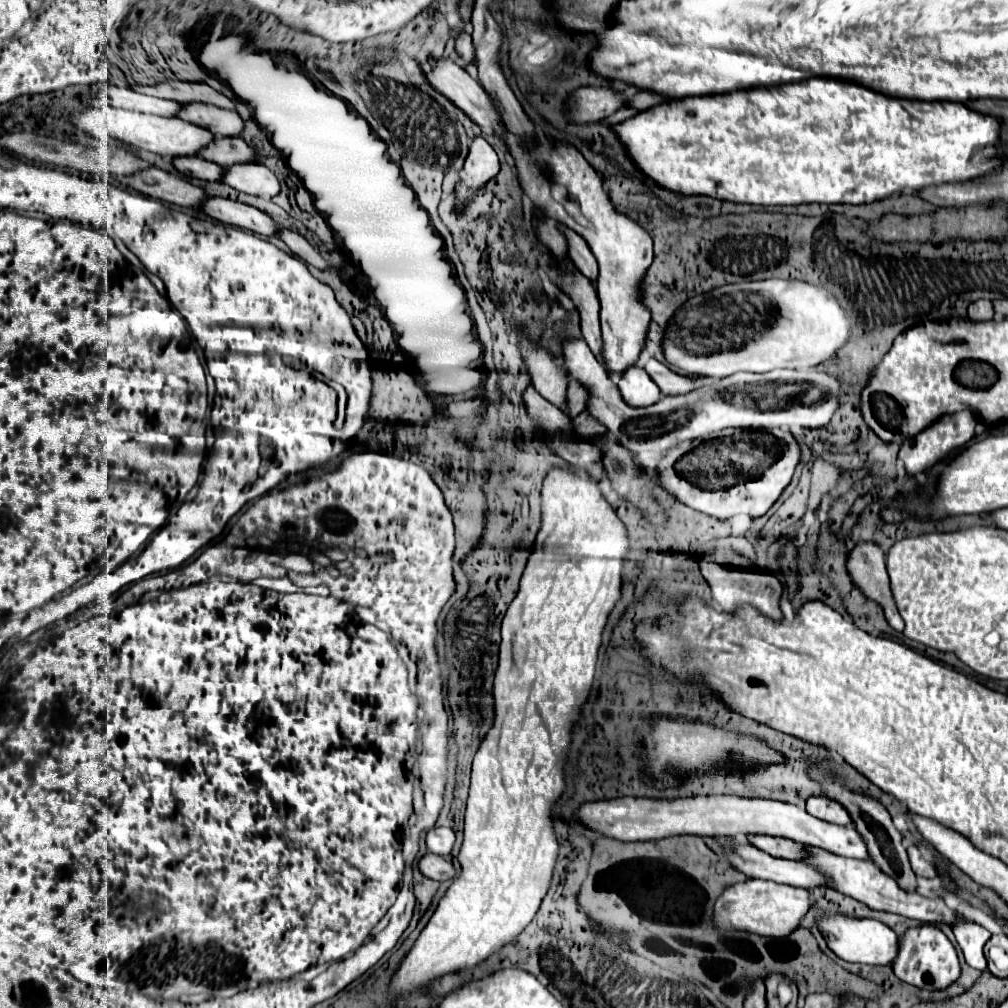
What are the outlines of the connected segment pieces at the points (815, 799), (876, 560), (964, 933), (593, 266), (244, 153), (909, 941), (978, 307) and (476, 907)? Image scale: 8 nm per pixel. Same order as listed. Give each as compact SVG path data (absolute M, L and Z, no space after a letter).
M811 796L807 800L807 812L819 820L825 820L837 826L851 824L851 816L843 808L843 804L839 804L837 800L829 800L827 796Z
M857 542L847 554L847 572L851 582L873 602L883 606L889 626L903 632L903 618L891 600L889 576L885 570L885 554L875 542Z
M959 924L953 928L953 934L965 954L965 960L971 968L985 970L987 962L983 956L983 946L991 938L991 932L979 924Z
M557 224L567 240L567 256L573 260L573 264L579 268L581 274L585 274L587 278L591 278L593 282L597 280L597 260L591 252L591 248L587 246L587 242L573 232L571 228L567 228L565 224Z
M213 138L207 146L199 150L199 154L215 162L219 166L225 164L241 164L241 162L255 162L255 152L251 152L251 146L247 146L241 138Z
M923 924L919 928L909 928L905 936L901 936L901 946L893 962L893 972L899 980L911 986L925 988L925 990L945 990L959 978L961 968L953 944L939 930L939 926Z
M977 300L969 306L969 318L975 322L991 320L993 318L993 304L991 300Z
M569 466L569 470L553 468L543 482L541 498L543 524L523 572L521 588L509 604L501 626L503 642L493 686L495 724L473 760L465 840L457 856L461 872L439 900L429 924L393 976L391 998L411 994L447 972L473 968L507 944L507 940L519 936L539 910L553 876L559 844L549 810L565 788L561 760L571 740L571 724L579 718L579 706L587 700L593 684L601 632L609 612L621 598L621 570L629 542L625 526L601 496L599 488L573 466Z

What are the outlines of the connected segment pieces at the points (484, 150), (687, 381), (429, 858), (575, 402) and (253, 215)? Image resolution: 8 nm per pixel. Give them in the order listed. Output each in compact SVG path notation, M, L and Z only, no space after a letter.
M473 138L463 166L465 176L455 184L455 212L461 214L475 192L499 172L499 158L483 138Z
M649 358L647 364L643 366L643 370L651 376L651 380L659 386L659 390L663 394L685 394L685 392L691 392L697 388L691 378L671 372L665 364L657 362L655 358Z
M425 854L421 860L419 860L419 872L429 878L429 880L437 880L437 882L443 882L443 880L451 880L457 876L453 864L443 858L443 856L435 856L435 854Z
M569 380L567 384L567 416L575 418L577 414L581 414L585 410L585 400L587 400L589 392L587 388L583 388L577 380Z
M207 196L201 202L199 210L217 222L231 224L231 226L237 226L243 230L251 230L255 234L275 236L275 232L277 232L277 224L267 214L263 214L257 208L247 206L243 202L233 202L233 200L219 198L219 196Z

